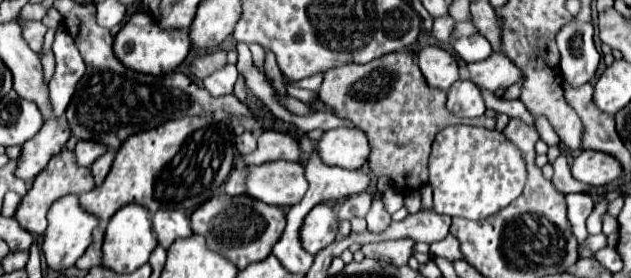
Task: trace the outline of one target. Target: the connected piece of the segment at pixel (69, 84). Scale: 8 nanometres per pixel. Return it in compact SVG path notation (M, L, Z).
M66 26L58 28L52 50L56 54L56 70L48 86L50 86L54 116L62 116L68 108L68 102L76 90L78 80L86 72L86 66L78 48L74 46L74 38L66 32Z

